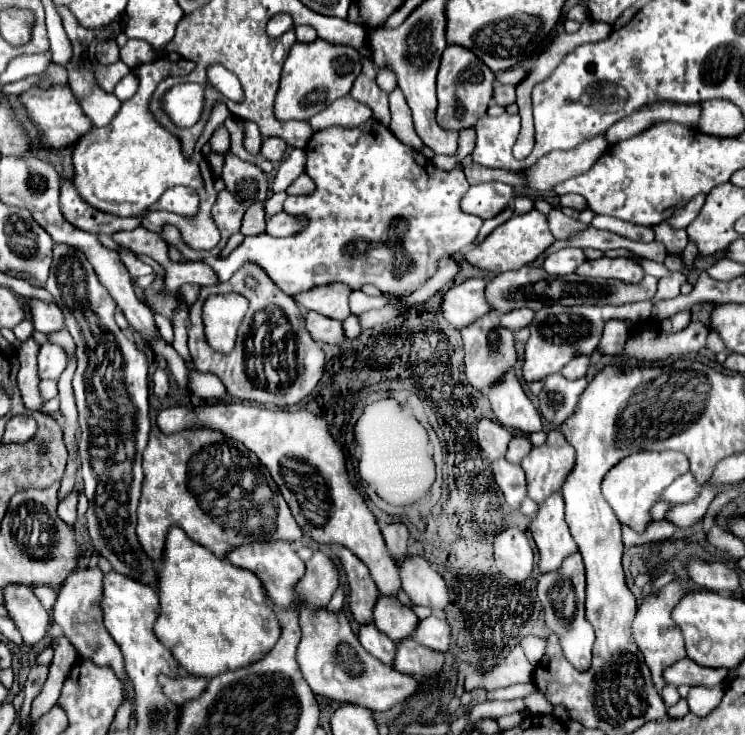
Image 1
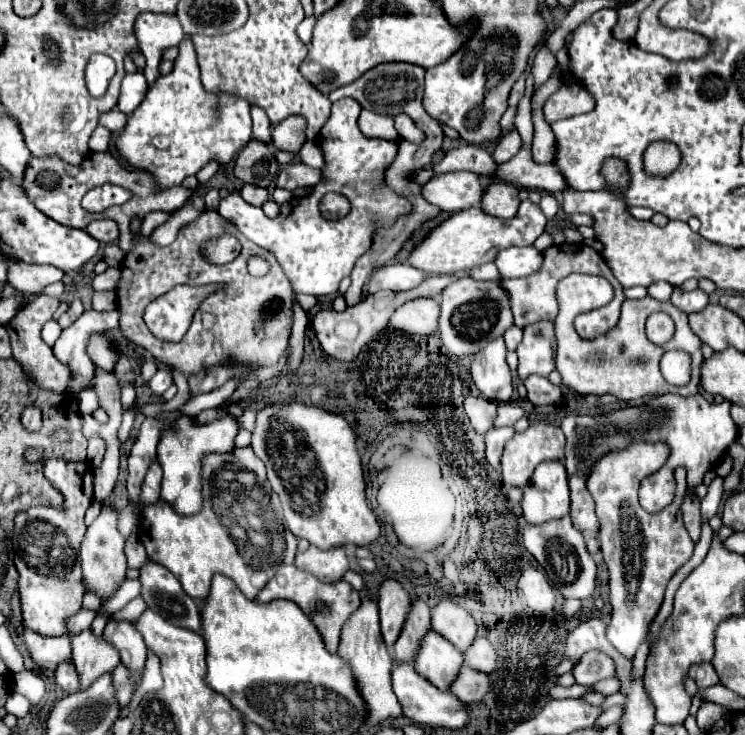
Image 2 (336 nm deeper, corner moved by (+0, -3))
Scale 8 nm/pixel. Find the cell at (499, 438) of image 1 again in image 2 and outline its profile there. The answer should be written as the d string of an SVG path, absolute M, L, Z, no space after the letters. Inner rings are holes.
M470 395L464 399L464 409L466 409L466 415L470 417L470 423L476 429L476 433L484 435L494 427L494 417L496 417L496 409L498 409L498 405L494 401Z

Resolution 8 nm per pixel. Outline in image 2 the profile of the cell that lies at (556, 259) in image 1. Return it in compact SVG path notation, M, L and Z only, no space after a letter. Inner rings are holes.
M510 247L502 249L494 261L502 279L530 277L542 269L542 251L536 247Z

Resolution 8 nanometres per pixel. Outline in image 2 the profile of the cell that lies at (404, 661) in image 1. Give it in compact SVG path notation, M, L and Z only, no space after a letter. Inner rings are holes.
M464 665L460 669L458 677L454 679L454 685L448 691L454 693L454 697L458 697L462 703L474 703L474 701L482 699L486 689L488 689L486 673L474 671L474 669Z

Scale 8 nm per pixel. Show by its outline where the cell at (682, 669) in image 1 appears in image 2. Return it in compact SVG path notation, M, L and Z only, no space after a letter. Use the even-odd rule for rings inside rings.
M710 663L694 665L694 667L690 669L690 677L696 681L696 685L698 685L698 689L700 689L700 691L720 683L720 679L718 679L718 675L716 675L716 671L714 671L714 667L712 667Z

